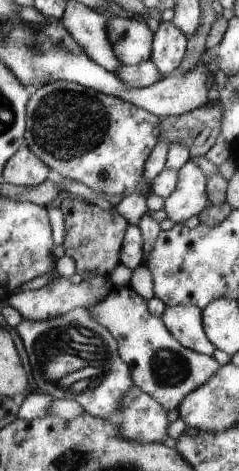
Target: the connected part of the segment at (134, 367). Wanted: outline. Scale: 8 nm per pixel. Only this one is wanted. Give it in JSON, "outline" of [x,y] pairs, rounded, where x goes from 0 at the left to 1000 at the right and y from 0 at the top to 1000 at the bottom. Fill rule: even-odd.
{"outline":[[[490,605],[402,648],[356,652],[385,673],[490,718],[502,758],[552,788],[565,815],[632,839],[707,875],[749,866],[803,828],[883,807],[925,777],[891,756],[854,754],[770,737],[686,690],[674,673],[619,658],[615,639],[540,605]]]}

